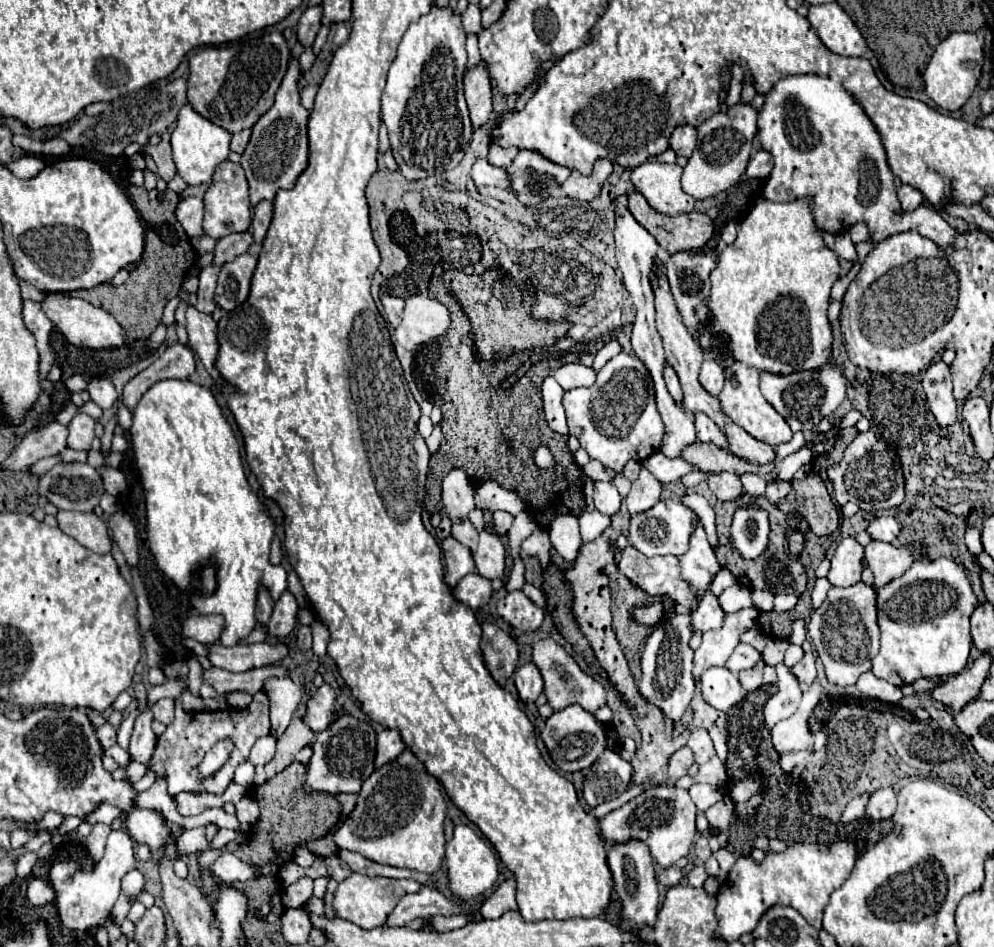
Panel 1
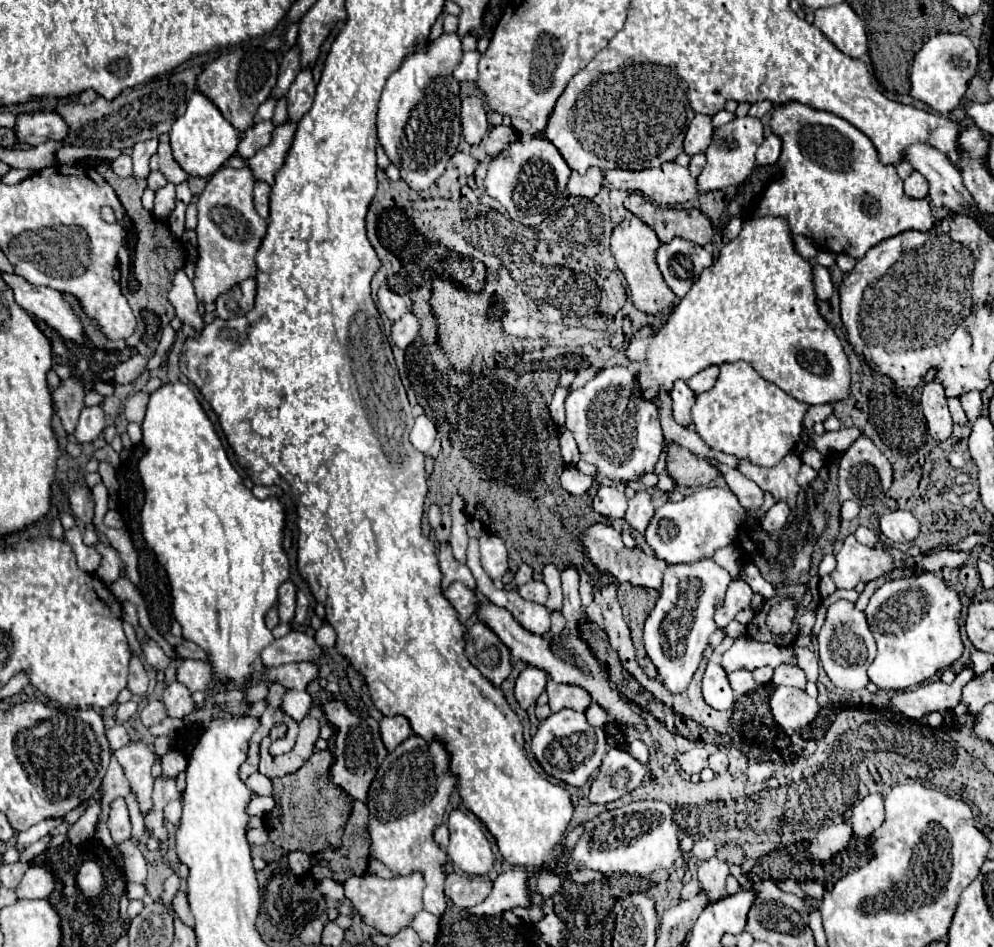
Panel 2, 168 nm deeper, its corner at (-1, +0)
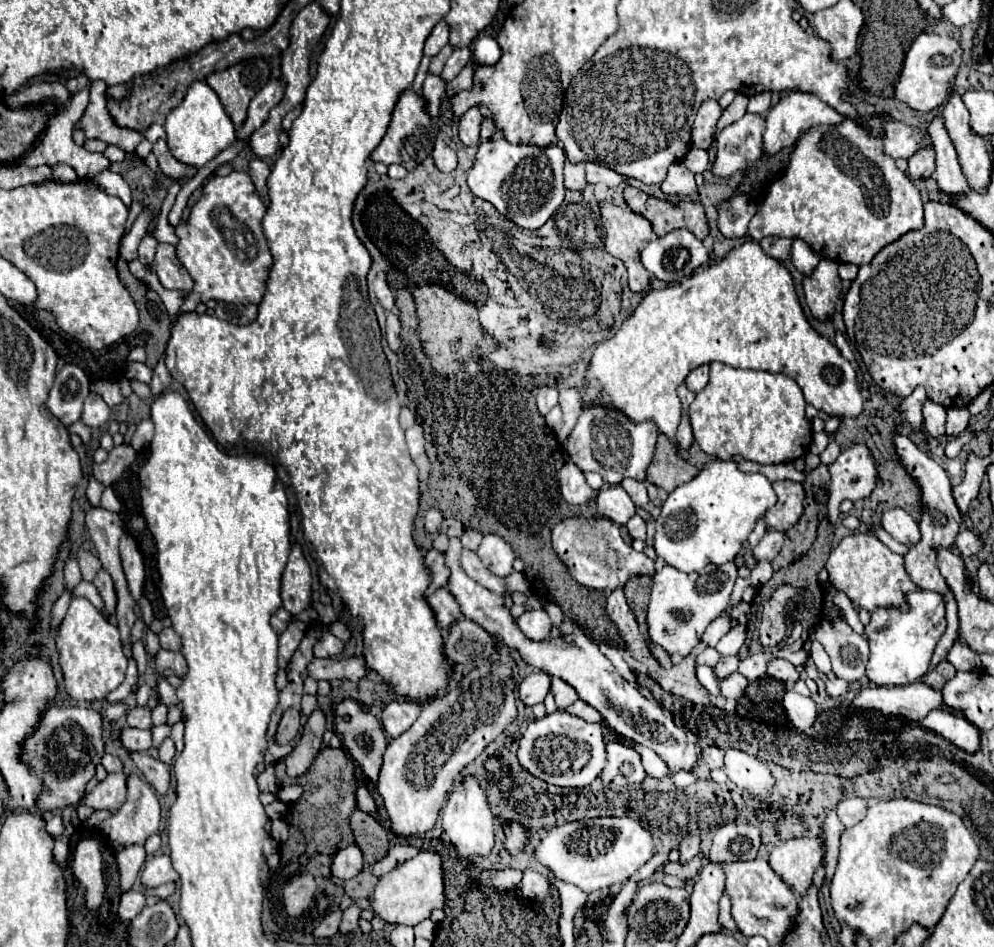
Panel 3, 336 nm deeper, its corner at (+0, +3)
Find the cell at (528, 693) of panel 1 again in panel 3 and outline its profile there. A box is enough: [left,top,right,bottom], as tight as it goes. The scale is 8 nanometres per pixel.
[519,671,551,707]

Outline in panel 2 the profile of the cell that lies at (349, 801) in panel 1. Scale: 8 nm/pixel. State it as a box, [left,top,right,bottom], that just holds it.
[310,800,370,882]

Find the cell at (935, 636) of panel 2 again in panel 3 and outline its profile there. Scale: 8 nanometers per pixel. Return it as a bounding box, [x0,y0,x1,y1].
[865,591,947,685]

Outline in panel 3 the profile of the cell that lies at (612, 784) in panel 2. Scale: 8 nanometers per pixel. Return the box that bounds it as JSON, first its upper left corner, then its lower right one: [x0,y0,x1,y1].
[601,743,647,785]

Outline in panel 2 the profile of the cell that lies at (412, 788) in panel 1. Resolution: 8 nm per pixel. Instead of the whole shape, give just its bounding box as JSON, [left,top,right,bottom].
[366,734,456,910]

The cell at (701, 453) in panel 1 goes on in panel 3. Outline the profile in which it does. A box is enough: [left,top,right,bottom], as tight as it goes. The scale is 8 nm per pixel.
[647,435,699,493]

